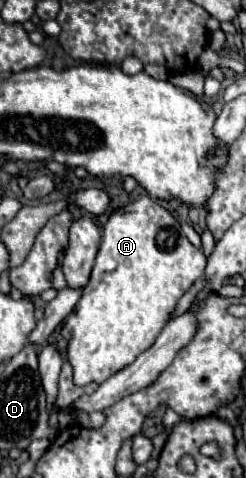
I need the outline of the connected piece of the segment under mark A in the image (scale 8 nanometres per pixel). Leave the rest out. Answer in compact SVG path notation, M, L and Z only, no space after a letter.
M140 195L128 205L110 211L106 225L102 227L102 243L94 259L90 281L84 287L76 309L60 325L60 335L68 341L68 361L74 369L76 385L84 387L90 381L102 383L146 351L168 323L170 313L184 291L202 277L204 265L204 253L188 241L176 215L148 195Z

